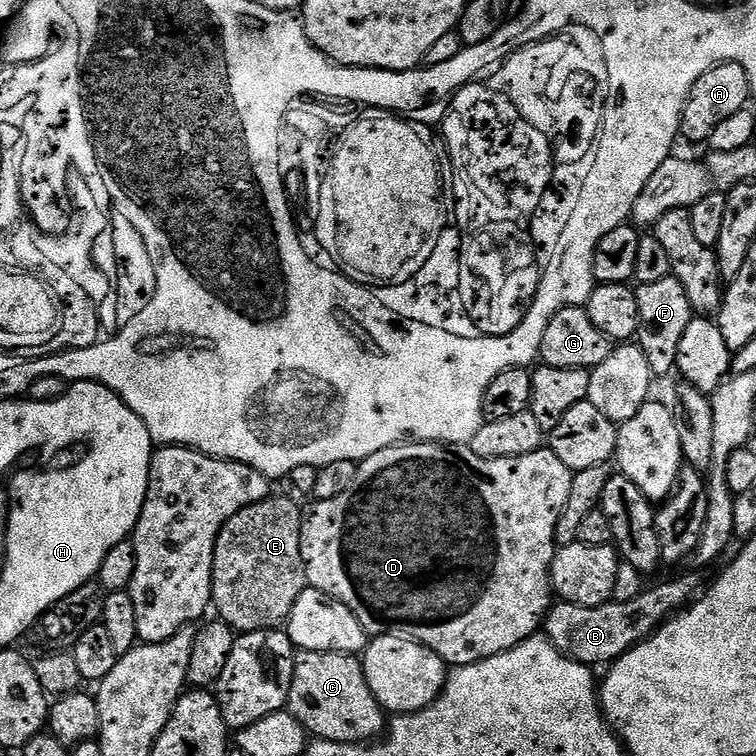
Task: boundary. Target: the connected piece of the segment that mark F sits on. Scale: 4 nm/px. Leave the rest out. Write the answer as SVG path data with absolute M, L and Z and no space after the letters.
M675 276L662 278L662 282L650 282L639 285L635 289L638 298L638 318L640 319L640 331L638 343L646 354L646 362L650 362L650 370L653 377L673 375L676 372L676 359L678 358L678 346L682 343L682 334L686 334L686 326L694 319L694 313L690 306L690 298L686 298L686 290L682 290L682 282L678 282Z

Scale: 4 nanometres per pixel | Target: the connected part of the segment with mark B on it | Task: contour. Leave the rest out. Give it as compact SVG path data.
M680 576L677 580L664 580L661 584L645 587L638 598L630 602L609 600L602 606L578 606L577 604L553 603L544 617L543 635L563 656L580 664L597 666L611 665L636 644L641 644L661 628L664 621L684 611L701 591L702 583L696 576Z

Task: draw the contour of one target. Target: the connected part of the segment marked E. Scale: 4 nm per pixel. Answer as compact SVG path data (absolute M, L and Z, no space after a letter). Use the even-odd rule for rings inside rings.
M269 494L262 502L254 502L238 510L238 514L227 520L218 534L212 563L212 604L214 612L216 608L215 615L237 633L279 629L287 621L290 610L294 610L298 594L309 587L300 541L300 527L304 525L304 518L302 508L296 502L290 496Z

